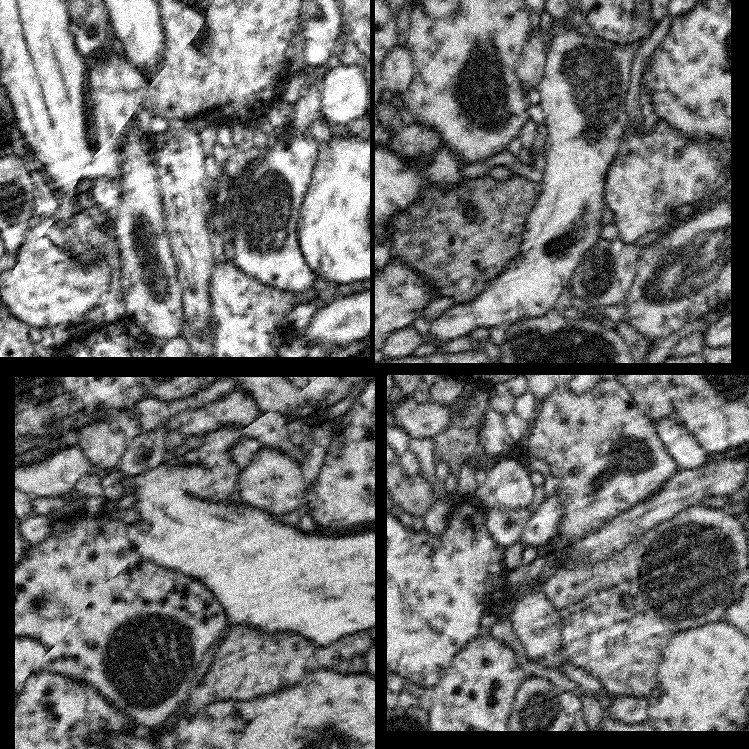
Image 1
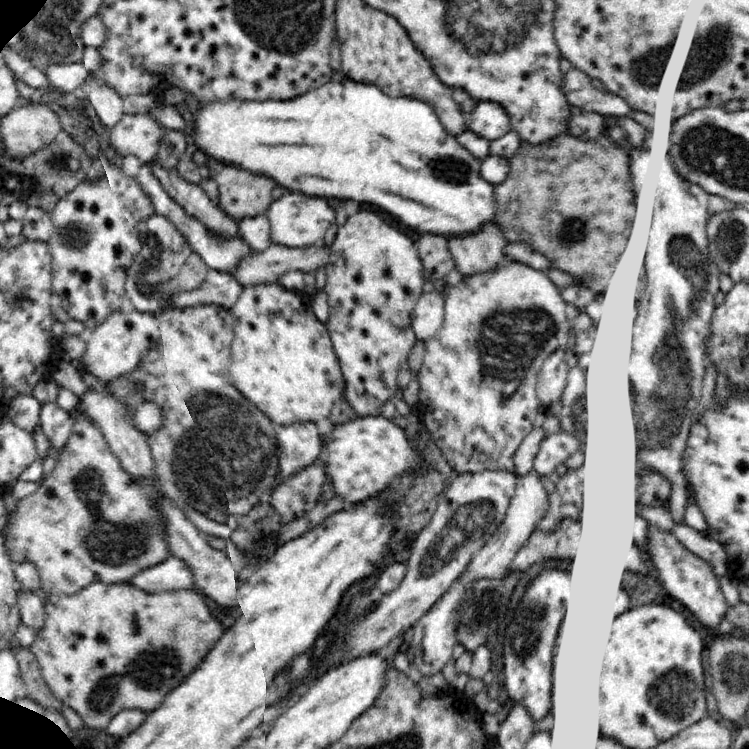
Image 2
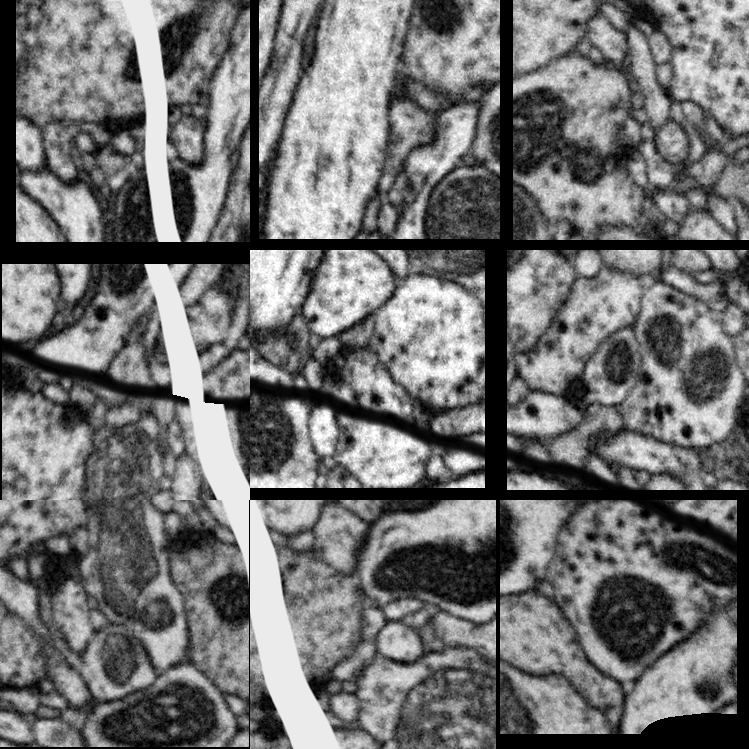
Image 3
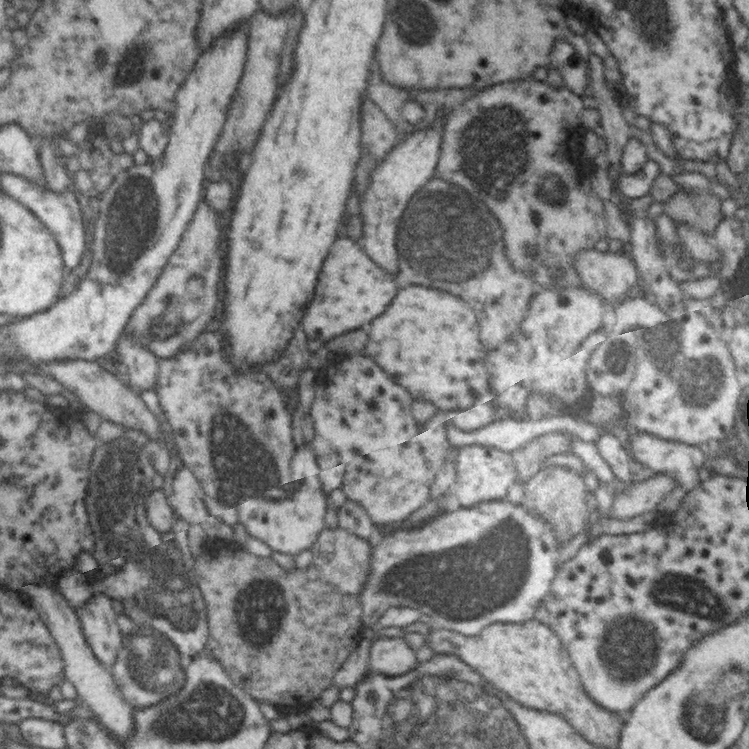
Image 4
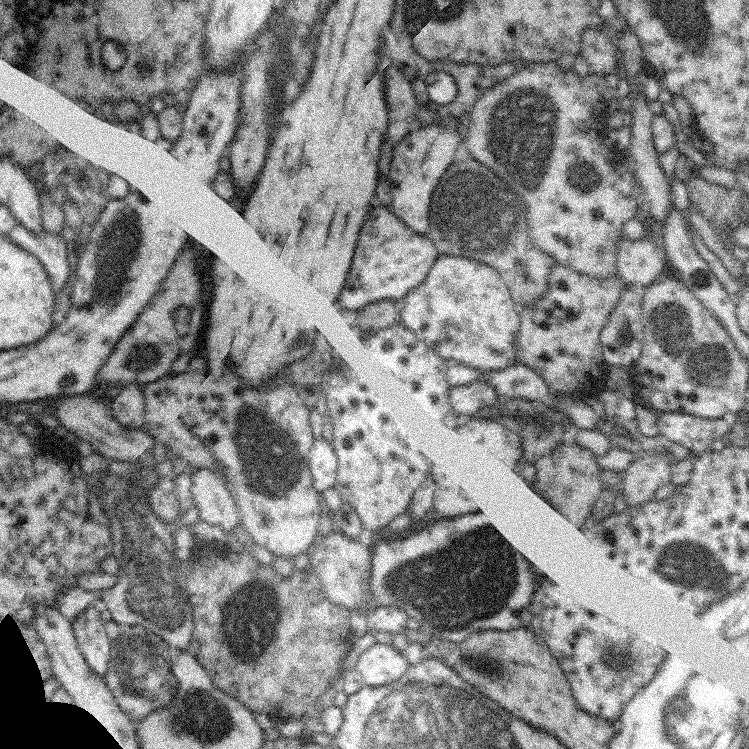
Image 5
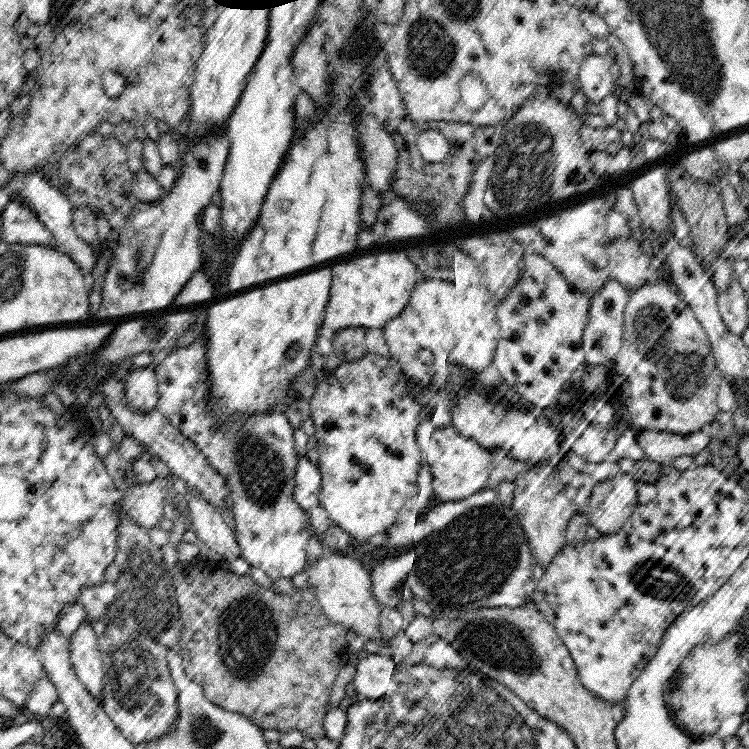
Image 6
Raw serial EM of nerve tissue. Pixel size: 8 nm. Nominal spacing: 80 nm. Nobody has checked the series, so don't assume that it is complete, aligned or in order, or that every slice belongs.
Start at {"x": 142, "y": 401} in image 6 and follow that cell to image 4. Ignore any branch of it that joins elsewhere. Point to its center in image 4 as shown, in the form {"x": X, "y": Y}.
{"x": 142, "y": 366}

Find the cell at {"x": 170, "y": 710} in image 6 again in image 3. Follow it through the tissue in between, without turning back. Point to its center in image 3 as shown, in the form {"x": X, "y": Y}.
{"x": 115, "y": 664}

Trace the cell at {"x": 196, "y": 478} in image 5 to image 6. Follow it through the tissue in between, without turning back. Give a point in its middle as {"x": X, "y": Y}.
{"x": 208, "y": 524}

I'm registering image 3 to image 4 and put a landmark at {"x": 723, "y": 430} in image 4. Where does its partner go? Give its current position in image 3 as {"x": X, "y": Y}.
{"x": 724, "y": 435}

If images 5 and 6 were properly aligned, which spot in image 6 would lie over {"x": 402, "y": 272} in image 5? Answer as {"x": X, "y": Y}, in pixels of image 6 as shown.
{"x": 376, "y": 299}

